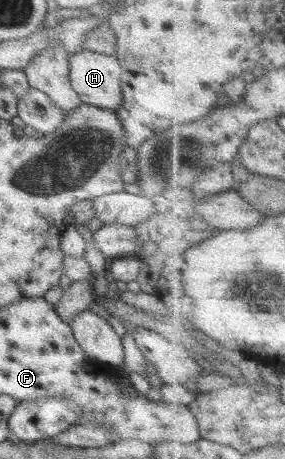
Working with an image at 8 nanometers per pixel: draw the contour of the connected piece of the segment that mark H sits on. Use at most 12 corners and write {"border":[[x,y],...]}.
{"border":[[68,55],[70,83],[83,103],[123,104],[115,56]]}

